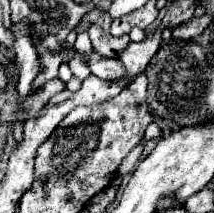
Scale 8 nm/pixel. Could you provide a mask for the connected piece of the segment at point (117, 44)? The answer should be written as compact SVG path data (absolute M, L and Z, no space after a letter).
M92 24L87 30L89 38L96 51L104 57L117 57L130 43L129 35L113 37L111 34L104 35L98 25Z

